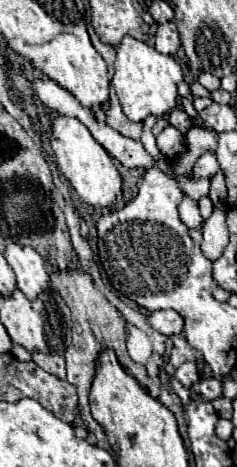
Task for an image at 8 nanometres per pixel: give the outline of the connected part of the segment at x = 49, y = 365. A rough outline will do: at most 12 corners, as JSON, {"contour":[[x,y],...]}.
{"contour":[[33,352],[33,362],[65,380],[65,360],[59,354]]}

